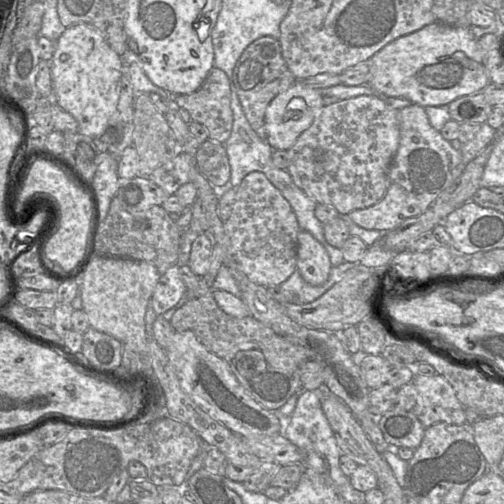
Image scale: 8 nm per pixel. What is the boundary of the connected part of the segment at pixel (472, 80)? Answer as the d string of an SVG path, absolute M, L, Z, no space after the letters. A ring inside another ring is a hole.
M437 21L388 43L368 62L368 84L373 89L386 96L405 98L424 108L448 105L459 97L482 92L490 83L478 39L469 28Z

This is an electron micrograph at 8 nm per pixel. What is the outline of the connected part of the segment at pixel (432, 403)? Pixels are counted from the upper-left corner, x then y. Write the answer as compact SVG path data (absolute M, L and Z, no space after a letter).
M416 374L413 383L417 390L413 412L426 428L438 422L454 425L467 423L464 406L443 376Z

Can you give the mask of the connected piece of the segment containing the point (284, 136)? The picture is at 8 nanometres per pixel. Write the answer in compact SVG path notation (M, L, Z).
M297 80L288 89L279 93L268 105L265 113L266 141L273 150L289 150L300 134L308 129L323 108L320 89Z

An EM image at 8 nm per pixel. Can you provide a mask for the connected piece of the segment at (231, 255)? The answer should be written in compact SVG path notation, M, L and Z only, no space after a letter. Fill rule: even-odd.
M262 172L247 174L236 188L231 214L223 222L229 237L224 264L230 262L256 284L265 287L280 286L297 269L297 236L300 227L295 213L281 192Z

